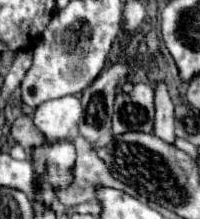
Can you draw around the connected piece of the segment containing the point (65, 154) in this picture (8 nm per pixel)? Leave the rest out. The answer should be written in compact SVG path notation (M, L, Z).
M60 140L52 146L36 148L32 160L38 166L48 164L46 172L40 178L42 182L50 182L52 186L60 186L60 188L66 188L72 182L72 166L76 160L76 152L68 140Z

